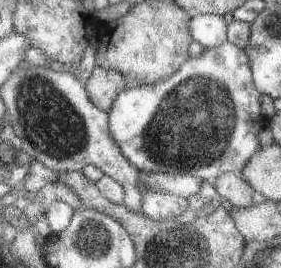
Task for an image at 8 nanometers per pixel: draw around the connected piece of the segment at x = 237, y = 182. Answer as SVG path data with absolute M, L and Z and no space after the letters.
M220 172L212 180L221 201L228 201L232 208L249 208L254 205L253 191L237 173Z

